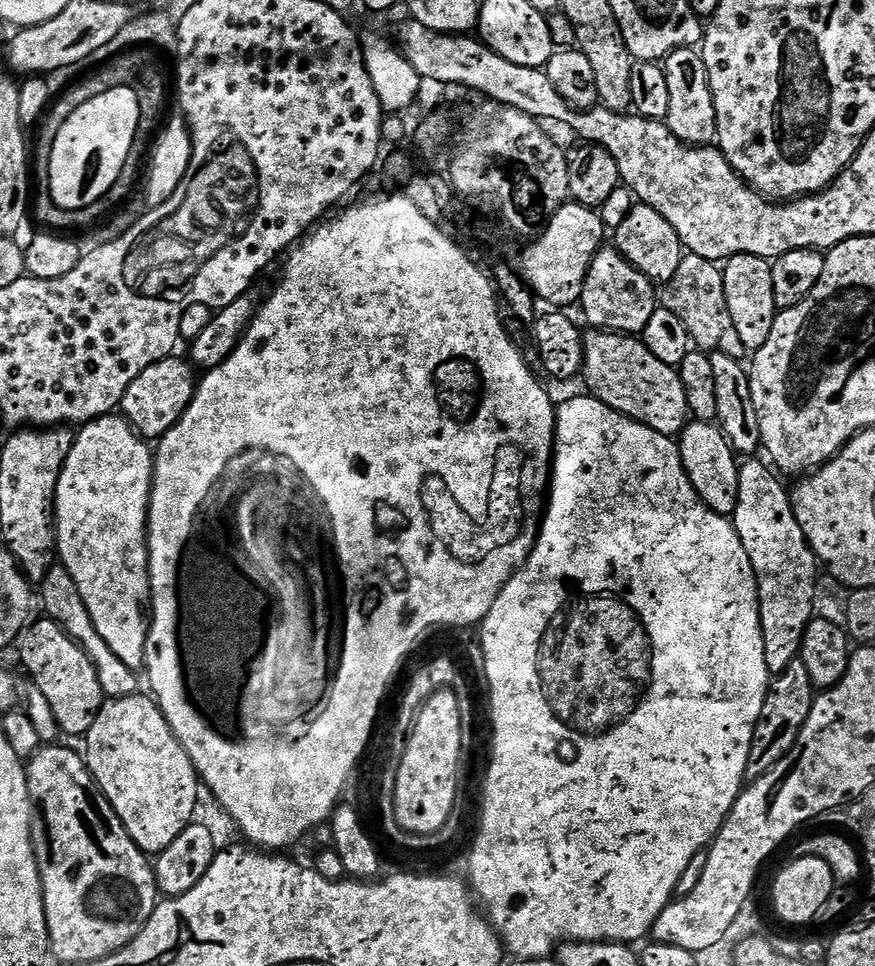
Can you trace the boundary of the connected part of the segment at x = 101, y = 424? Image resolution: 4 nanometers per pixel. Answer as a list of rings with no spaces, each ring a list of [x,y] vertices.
[[[109,414],[101,416],[100,419],[92,421],[90,424],[83,425],[75,433],[72,441],[72,449],[64,463],[62,474],[58,478],[58,490],[56,491],[56,551],[58,553],[59,563],[70,574],[70,578],[74,578],[78,586],[78,594],[82,594],[82,602],[86,602],[86,610],[90,610],[90,618],[94,622],[94,626],[98,630],[98,634],[102,634],[102,642],[106,642],[110,646],[110,650],[114,650],[114,654],[118,654],[118,658],[122,658],[122,662],[126,662],[126,666],[130,666],[133,670],[144,668],[144,647],[150,633],[148,627],[148,616],[150,617],[150,605],[152,603],[151,580],[148,577],[148,507],[151,504],[152,492],[152,470],[154,467],[154,452],[150,447],[149,441],[145,440],[123,415]]]

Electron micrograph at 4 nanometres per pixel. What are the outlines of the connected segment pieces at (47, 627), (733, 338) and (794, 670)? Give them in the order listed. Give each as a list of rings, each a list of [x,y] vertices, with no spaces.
[[[47,618],[37,619],[28,627],[18,641],[19,648],[20,660],[32,675],[31,683],[46,696],[61,733],[65,737],[87,737],[90,726],[94,726],[94,718],[98,718],[100,707],[106,702],[94,662],[70,639],[62,625]]]
[[[685,254],[680,260],[678,271],[663,285],[658,296],[659,303],[670,314],[676,315],[686,326],[689,341],[705,353],[721,352],[730,358],[743,361],[746,350],[738,330],[730,319],[730,306],[726,306],[726,286],[721,265],[714,260]]]
[[[797,658],[782,675],[769,683],[766,702],[763,703],[759,721],[754,730],[754,742],[751,743],[750,758],[747,759],[747,781],[764,776],[789,753],[801,733],[802,726],[809,717],[816,697],[816,689],[810,682],[805,664]]]

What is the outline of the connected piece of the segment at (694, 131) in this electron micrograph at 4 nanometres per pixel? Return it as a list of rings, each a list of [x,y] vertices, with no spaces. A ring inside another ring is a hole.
[[[679,48],[663,61],[662,67],[666,74],[666,87],[670,90],[670,110],[666,121],[669,130],[684,144],[715,145],[714,94],[710,90],[710,74],[706,74],[703,55],[696,48]]]

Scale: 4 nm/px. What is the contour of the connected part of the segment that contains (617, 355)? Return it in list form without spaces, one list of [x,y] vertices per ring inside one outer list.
[[[588,330],[584,332],[583,379],[588,379],[587,391],[603,404],[618,410],[623,416],[658,430],[658,434],[679,437],[690,413],[687,394],[675,368],[658,362],[643,339],[632,334]]]

